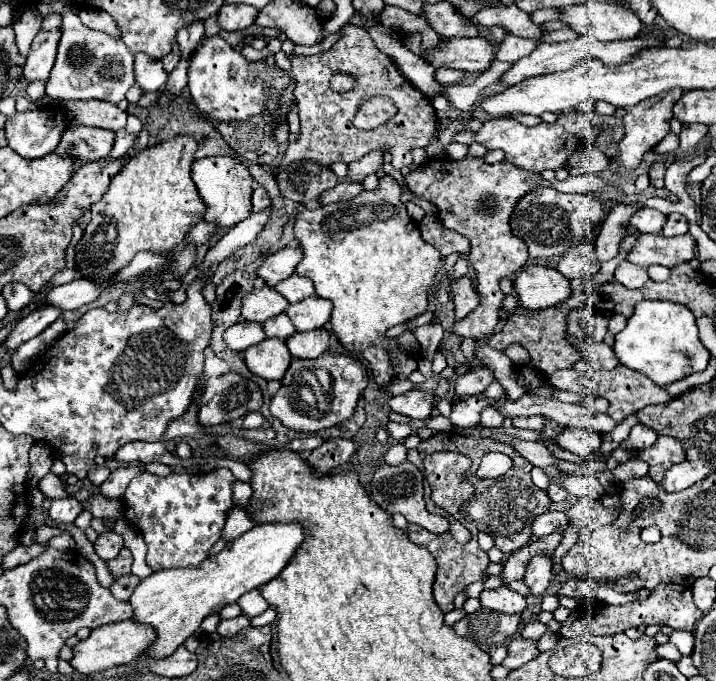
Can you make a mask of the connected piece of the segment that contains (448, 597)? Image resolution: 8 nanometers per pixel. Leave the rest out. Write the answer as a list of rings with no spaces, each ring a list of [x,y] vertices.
[[[414,524],[408,526],[408,538],[414,544],[424,546],[436,558],[436,562],[440,564],[438,566],[438,578],[434,582],[434,598],[436,598],[436,604],[440,606],[442,612],[454,610],[454,596],[456,596],[456,592],[464,590],[472,582],[480,580],[484,576],[486,566],[490,564],[488,554],[484,550],[480,550],[480,546],[478,546],[478,528],[476,526],[470,526],[470,534],[472,534],[472,540],[468,544],[458,544],[452,538],[450,532],[446,532],[446,534],[430,534],[428,530],[418,528]]]

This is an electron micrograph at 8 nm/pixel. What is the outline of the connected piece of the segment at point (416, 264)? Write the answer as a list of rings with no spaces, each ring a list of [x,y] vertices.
[[[382,176],[378,188],[370,192],[360,192],[346,202],[320,206],[314,210],[306,208],[294,220],[294,236],[304,250],[304,258],[296,266],[296,272],[314,282],[316,294],[320,298],[328,298],[334,302],[330,318],[332,330],[336,332],[340,344],[348,350],[348,354],[364,358],[372,366],[376,384],[386,384],[392,380],[388,350],[400,348],[396,340],[388,340],[384,332],[394,324],[410,322],[412,318],[426,312],[428,288],[434,284],[434,276],[442,260],[440,252],[432,244],[422,240],[418,222],[408,216],[406,206],[400,202],[400,194],[400,184],[392,176]]]

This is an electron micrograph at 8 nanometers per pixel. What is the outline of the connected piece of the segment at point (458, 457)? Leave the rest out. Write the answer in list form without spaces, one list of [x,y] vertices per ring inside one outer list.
[[[436,452],[424,458],[424,468],[434,503],[458,518],[461,505],[474,494],[474,486],[466,482],[470,458],[458,452]]]

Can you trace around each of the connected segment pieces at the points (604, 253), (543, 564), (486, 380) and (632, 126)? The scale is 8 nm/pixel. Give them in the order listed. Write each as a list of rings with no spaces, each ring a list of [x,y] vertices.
[[[614,206],[612,214],[608,220],[604,220],[602,230],[598,234],[596,240],[596,258],[606,262],[612,260],[618,254],[618,244],[622,241],[627,233],[627,224],[632,218],[632,214],[636,212],[638,206]]]
[[[536,554],[528,562],[524,582],[530,586],[534,596],[542,594],[546,590],[546,586],[550,584],[550,580],[552,580],[552,566],[554,566],[554,560],[548,554]]]
[[[486,366],[468,370],[464,376],[456,380],[456,396],[462,398],[472,394],[482,394],[490,382],[494,382],[494,374]]]
[[[672,90],[672,92],[664,92],[664,96],[654,96],[648,98],[636,106],[626,108],[626,116],[624,116],[624,138],[618,142],[618,156],[616,160],[620,162],[620,172],[624,170],[634,170],[638,168],[638,164],[642,162],[642,156],[646,150],[652,150],[668,132],[668,120],[672,118],[672,108],[678,102],[678,98],[682,96],[682,90]]]

